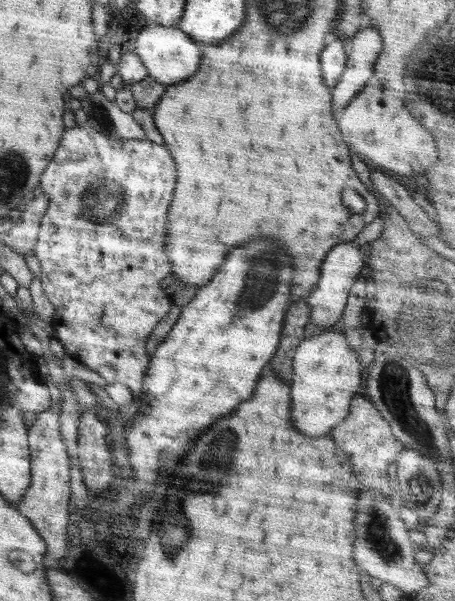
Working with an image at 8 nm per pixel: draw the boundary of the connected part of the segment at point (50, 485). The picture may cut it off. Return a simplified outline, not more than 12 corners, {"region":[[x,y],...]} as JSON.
{"region":[[61,402],[29,427],[31,482],[17,510],[66,555],[71,461]]}

